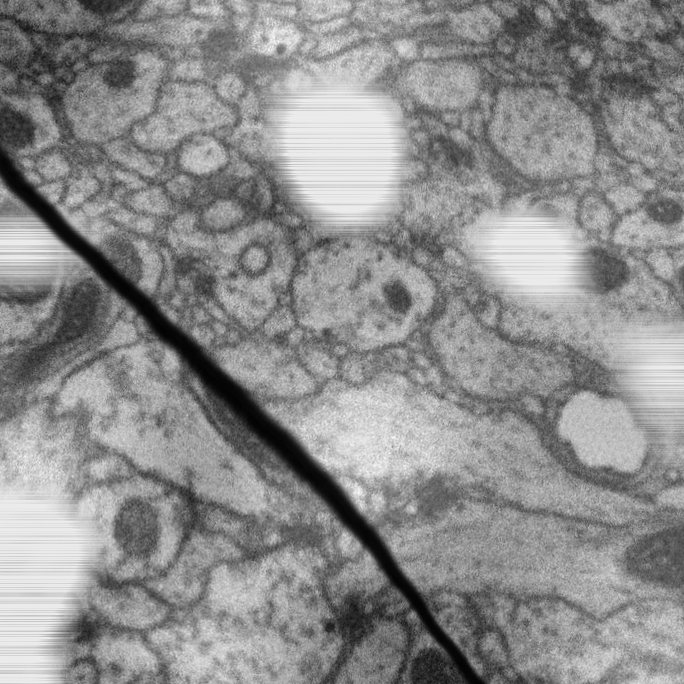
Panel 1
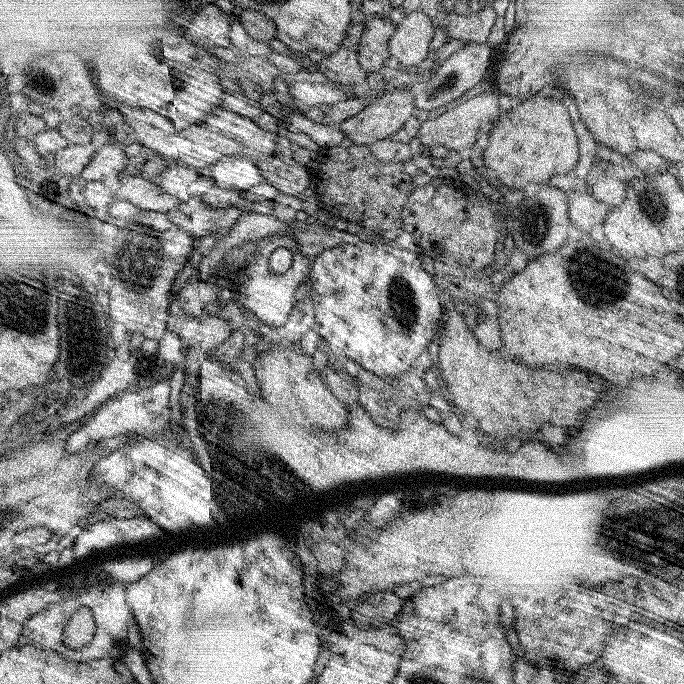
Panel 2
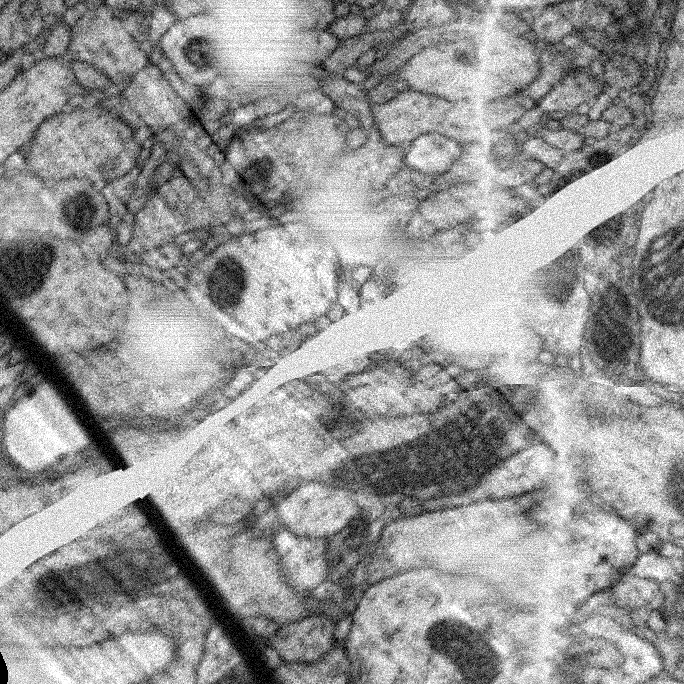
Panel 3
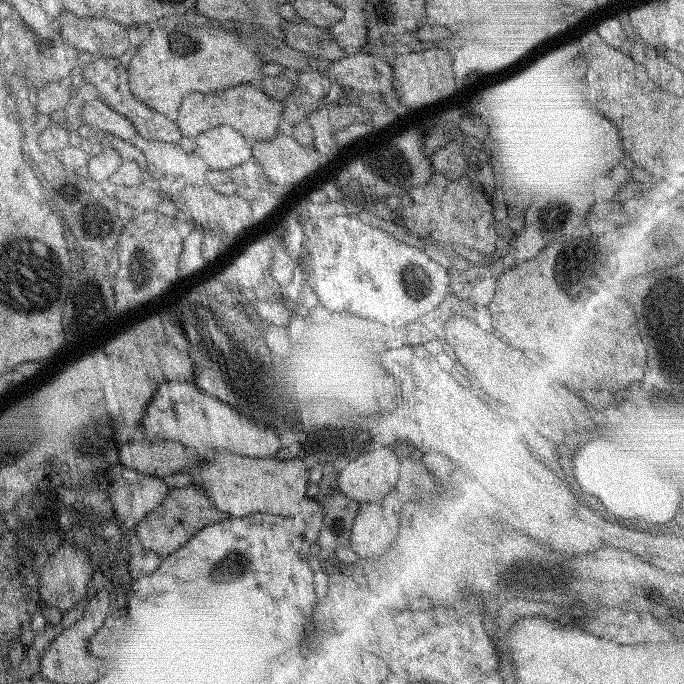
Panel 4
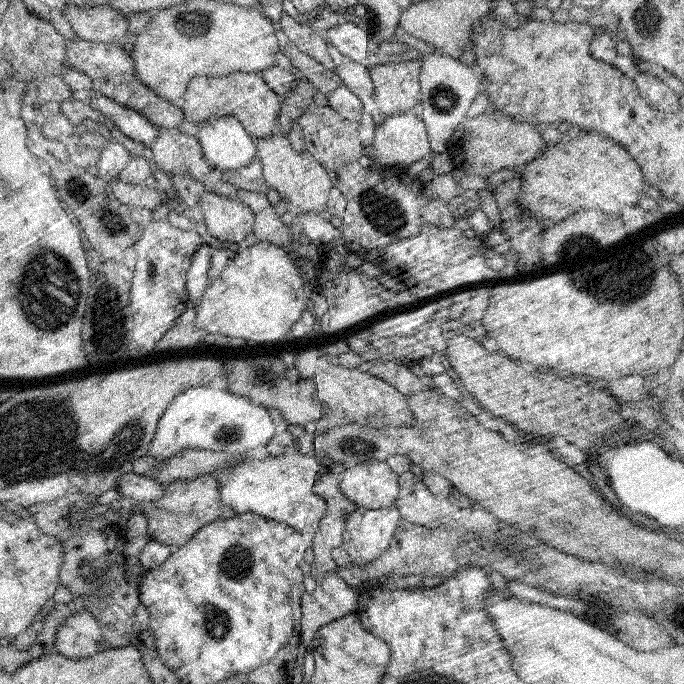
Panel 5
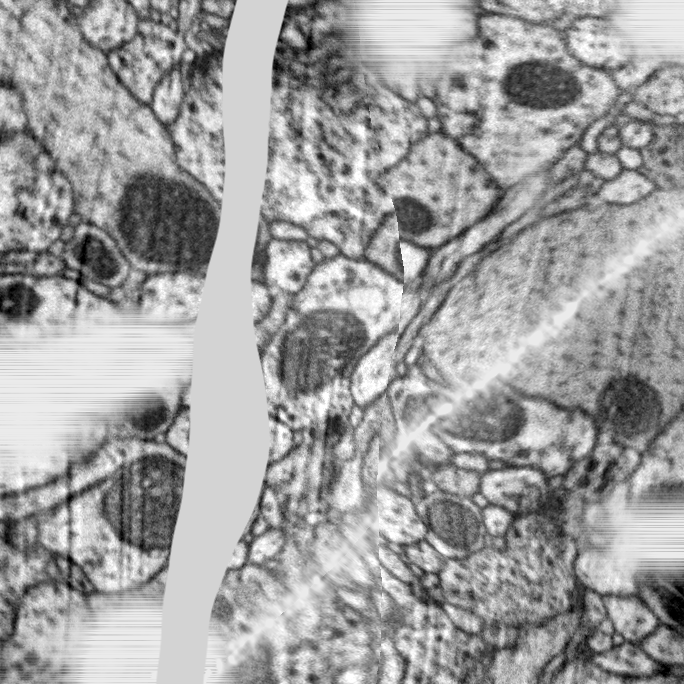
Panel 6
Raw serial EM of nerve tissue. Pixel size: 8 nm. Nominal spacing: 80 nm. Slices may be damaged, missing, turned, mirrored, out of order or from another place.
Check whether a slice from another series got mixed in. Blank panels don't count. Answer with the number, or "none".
6

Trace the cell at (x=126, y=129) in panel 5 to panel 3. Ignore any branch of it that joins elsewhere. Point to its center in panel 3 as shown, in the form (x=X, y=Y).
(x=579, y=89)

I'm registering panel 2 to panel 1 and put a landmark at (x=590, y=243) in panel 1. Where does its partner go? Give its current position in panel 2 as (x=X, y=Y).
(x=581, y=246)

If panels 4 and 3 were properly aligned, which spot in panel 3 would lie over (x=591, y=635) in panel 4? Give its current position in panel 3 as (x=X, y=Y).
(x=114, y=632)

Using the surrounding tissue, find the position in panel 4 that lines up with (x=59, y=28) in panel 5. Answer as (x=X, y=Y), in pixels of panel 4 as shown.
(x=65, y=42)

